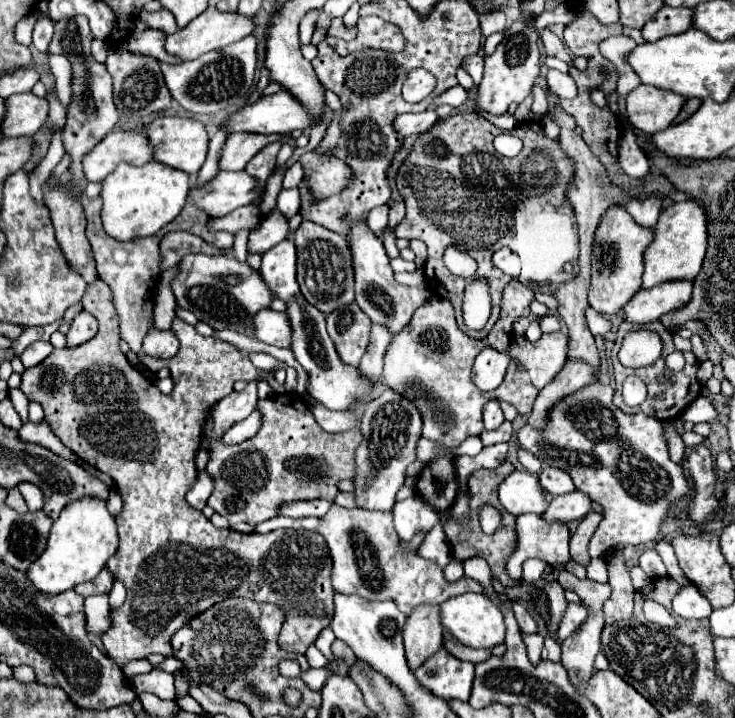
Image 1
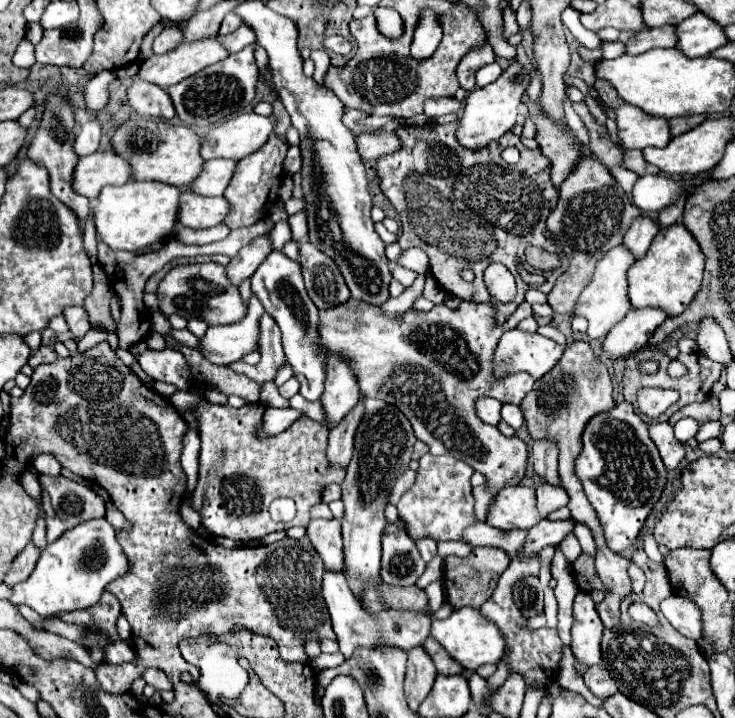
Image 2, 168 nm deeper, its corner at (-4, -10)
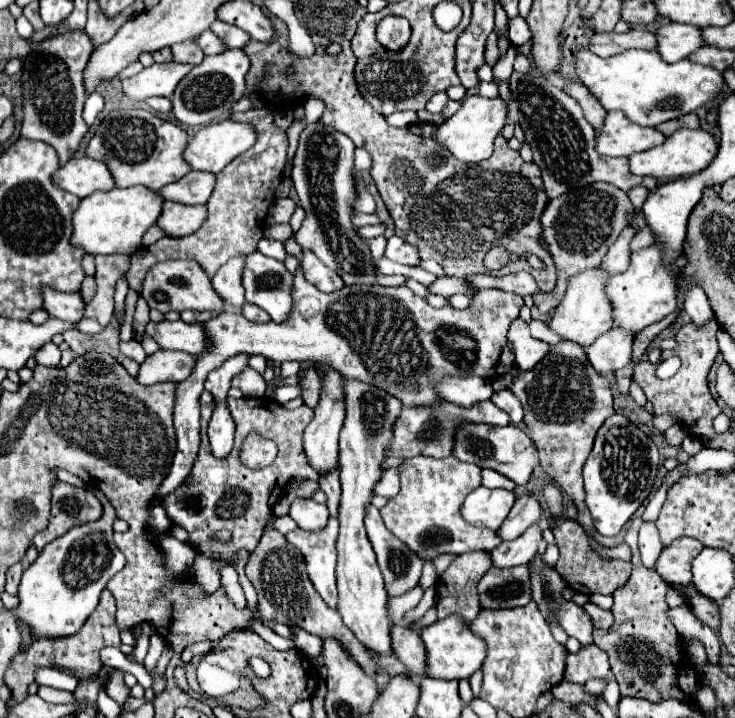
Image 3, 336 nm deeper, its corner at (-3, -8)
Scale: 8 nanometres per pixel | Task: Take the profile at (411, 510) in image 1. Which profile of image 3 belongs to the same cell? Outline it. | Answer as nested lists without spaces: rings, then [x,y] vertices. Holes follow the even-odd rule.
[[[427,562],[427,564],[423,566],[423,574],[421,574],[419,586],[421,586],[423,590],[427,590],[427,588],[435,586],[435,582],[437,582],[437,576],[435,576],[435,568],[433,568],[433,564],[431,564],[431,562]]]

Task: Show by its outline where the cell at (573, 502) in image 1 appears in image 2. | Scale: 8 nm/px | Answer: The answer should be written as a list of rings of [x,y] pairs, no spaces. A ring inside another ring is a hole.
[[[566,518],[566,520],[540,520],[538,526],[532,526],[532,530],[528,530],[528,538],[522,550],[522,556],[532,556],[536,552],[540,552],[546,546],[558,546],[572,530],[574,530],[576,522],[574,518]]]

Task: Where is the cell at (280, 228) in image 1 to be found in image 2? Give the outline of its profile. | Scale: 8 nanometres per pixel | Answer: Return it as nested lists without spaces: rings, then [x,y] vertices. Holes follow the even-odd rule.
[[[262,234],[258,238],[254,238],[248,246],[244,246],[244,250],[240,250],[238,256],[232,258],[232,262],[226,266],[228,270],[228,278],[232,278],[232,282],[236,282],[236,286],[244,280],[250,278],[256,268],[266,260],[266,256],[272,252],[272,240],[270,234]]]

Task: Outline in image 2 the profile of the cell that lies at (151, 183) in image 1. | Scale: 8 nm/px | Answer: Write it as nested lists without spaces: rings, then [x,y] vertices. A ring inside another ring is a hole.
[[[130,180],[122,186],[106,186],[100,192],[92,212],[98,236],[112,250],[142,250],[172,234],[178,224],[180,188],[152,180]]]

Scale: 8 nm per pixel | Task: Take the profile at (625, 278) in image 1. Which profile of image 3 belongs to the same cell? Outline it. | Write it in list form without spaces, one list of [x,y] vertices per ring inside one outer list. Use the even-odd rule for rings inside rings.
[[[599,268],[573,274],[567,278],[567,290],[561,300],[561,304],[555,308],[553,318],[549,320],[549,328],[561,336],[561,340],[575,342],[583,348],[593,344],[603,332],[611,330],[611,304],[607,304],[607,294],[603,292],[607,276],[599,272]]]

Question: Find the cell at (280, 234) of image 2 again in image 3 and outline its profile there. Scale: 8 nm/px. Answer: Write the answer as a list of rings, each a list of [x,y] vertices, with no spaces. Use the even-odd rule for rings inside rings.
[[[263,238],[263,240],[259,242],[259,252],[265,254],[265,256],[269,256],[269,258],[275,258],[275,260],[279,260],[279,262],[283,262],[283,260],[287,258],[287,252],[285,252],[283,244],[277,242],[277,240],[267,240],[267,238]]]

